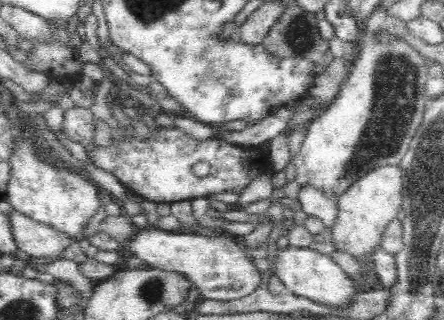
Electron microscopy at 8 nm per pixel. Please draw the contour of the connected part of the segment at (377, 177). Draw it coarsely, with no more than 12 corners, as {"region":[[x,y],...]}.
{"region":[[394,164],[356,180],[337,201],[336,252],[371,260],[402,208]]}

